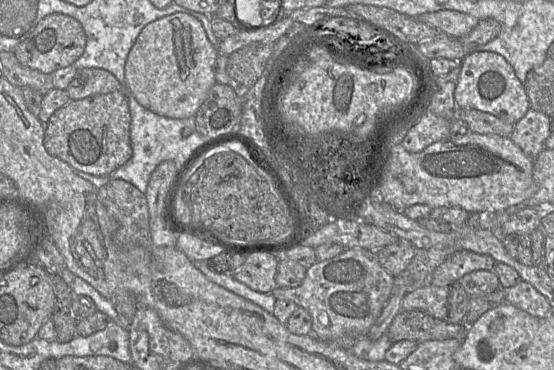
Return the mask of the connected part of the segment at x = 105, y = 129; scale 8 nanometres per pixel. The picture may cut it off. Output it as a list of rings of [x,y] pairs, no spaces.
[[[122,90],[70,100],[66,105],[57,109],[45,124],[44,146],[50,155],[65,161],[72,168],[94,176],[105,176],[124,165],[133,155],[130,123],[129,104]]]

